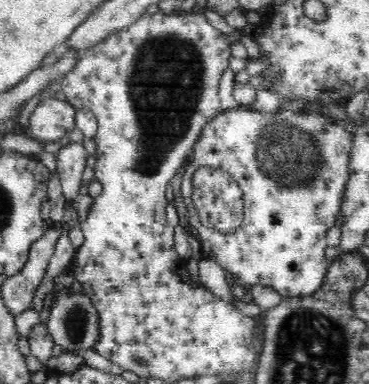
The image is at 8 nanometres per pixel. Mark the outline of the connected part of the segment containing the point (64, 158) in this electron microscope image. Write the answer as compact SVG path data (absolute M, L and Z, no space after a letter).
M70 141L56 154L56 172L59 173L63 194L68 202L75 201L80 195L79 188L89 156L83 141Z

